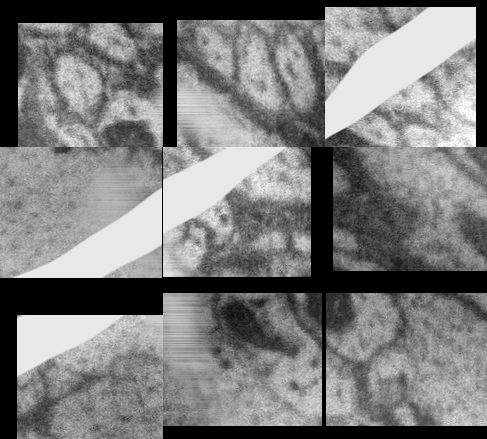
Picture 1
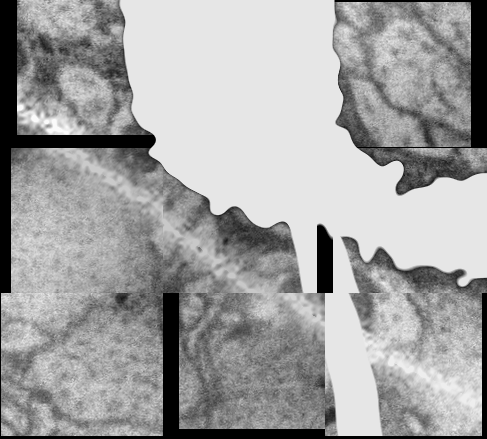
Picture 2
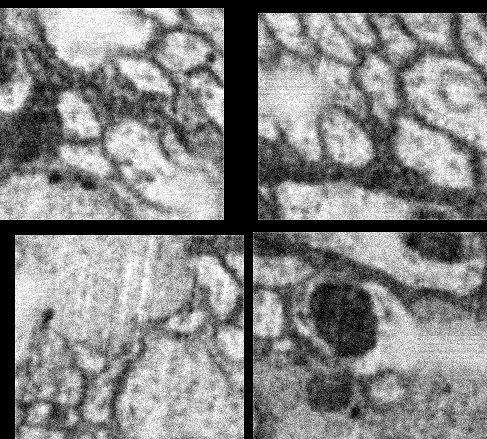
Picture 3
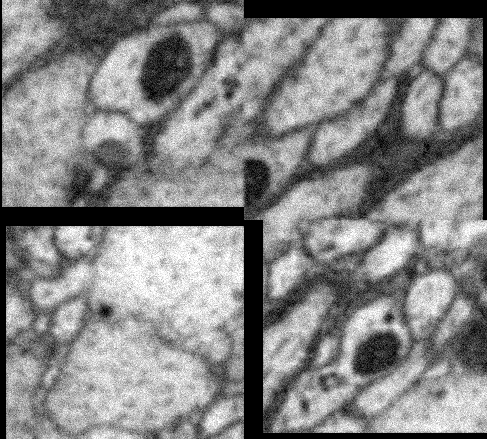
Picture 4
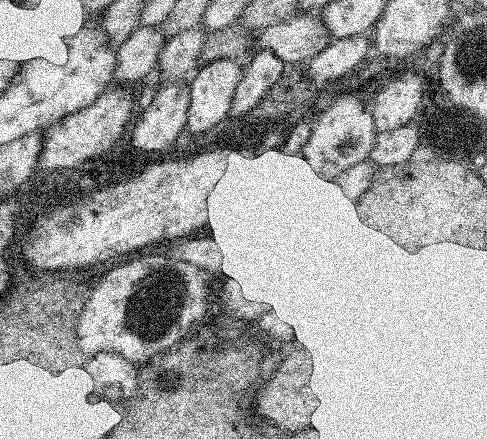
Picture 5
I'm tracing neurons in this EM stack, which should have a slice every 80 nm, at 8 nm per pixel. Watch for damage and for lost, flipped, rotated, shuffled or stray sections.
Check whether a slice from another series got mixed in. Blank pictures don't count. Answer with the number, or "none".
none

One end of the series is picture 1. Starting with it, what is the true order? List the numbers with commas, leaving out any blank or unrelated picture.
1, 4, 2, 5, 3

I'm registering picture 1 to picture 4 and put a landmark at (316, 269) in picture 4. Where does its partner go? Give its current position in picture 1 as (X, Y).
(192, 58)

